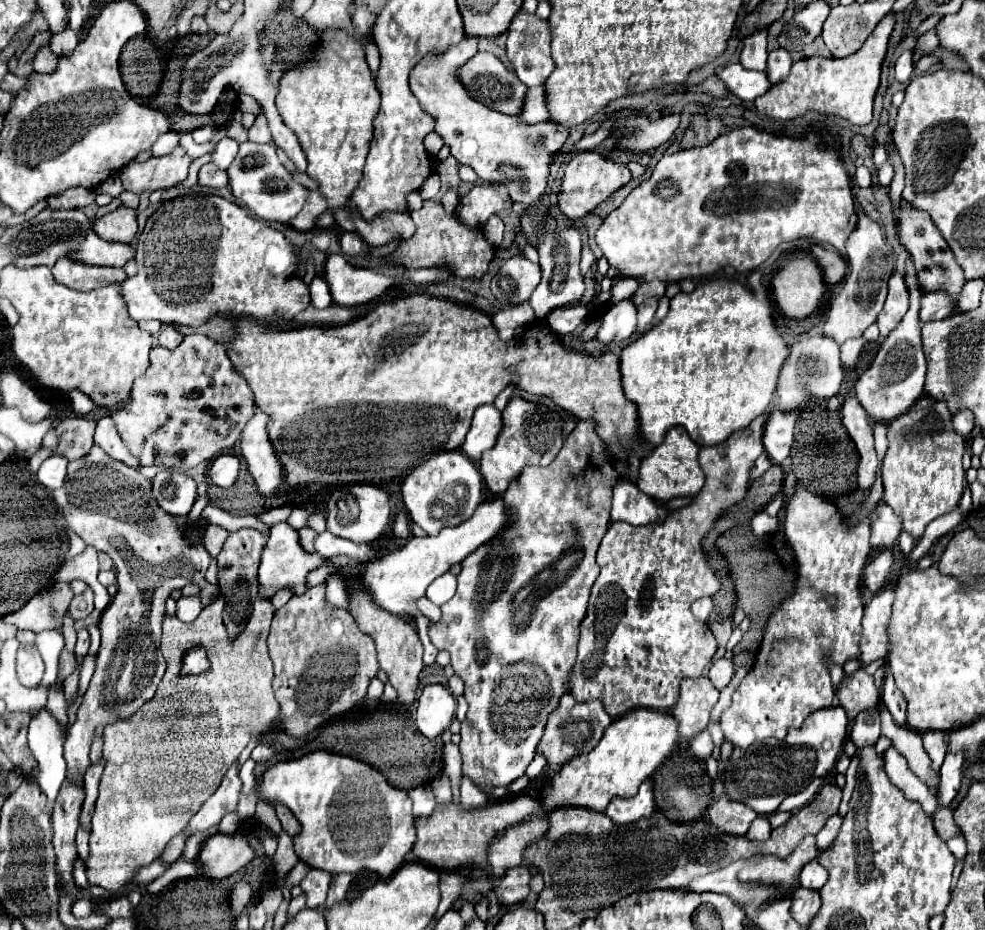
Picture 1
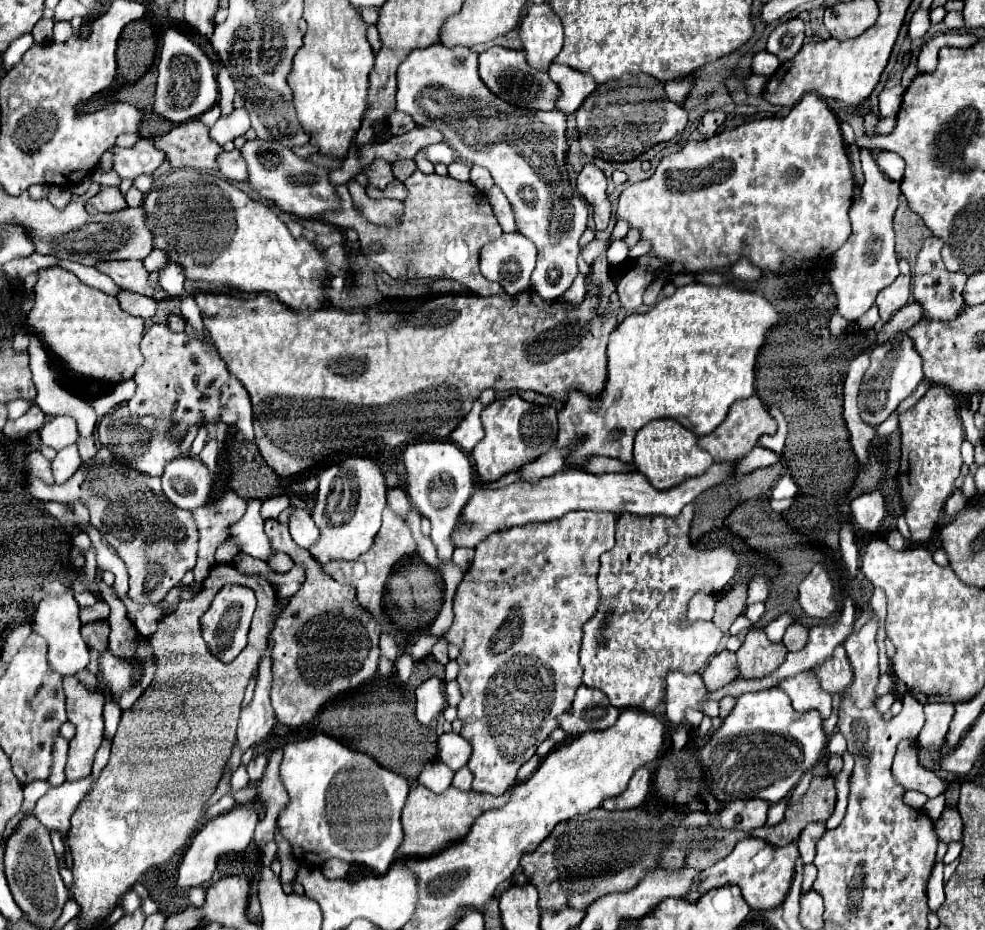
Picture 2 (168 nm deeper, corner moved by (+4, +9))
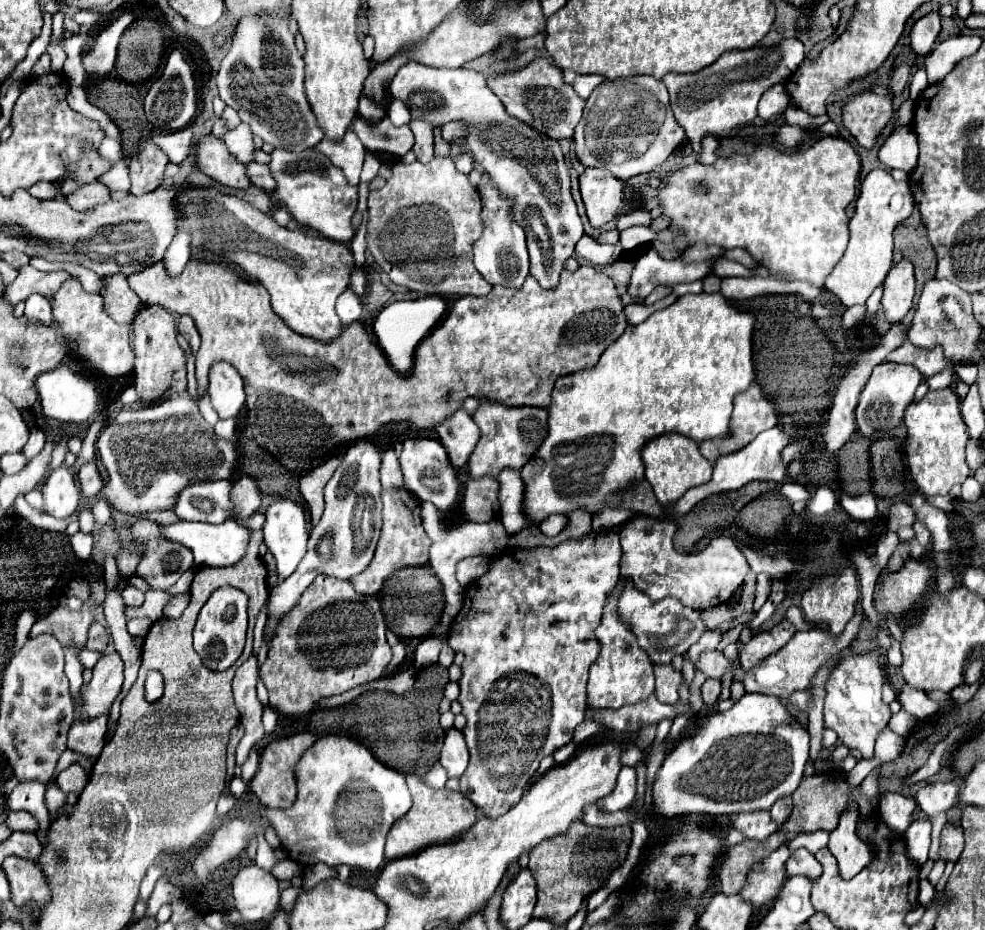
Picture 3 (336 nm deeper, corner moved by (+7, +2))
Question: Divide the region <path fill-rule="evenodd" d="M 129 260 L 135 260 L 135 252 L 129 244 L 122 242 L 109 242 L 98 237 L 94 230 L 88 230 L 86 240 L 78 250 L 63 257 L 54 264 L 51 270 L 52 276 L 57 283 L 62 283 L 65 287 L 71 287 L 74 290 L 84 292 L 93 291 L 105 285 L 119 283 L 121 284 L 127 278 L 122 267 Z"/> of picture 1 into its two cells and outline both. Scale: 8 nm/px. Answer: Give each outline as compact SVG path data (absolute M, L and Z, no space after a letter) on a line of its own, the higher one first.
M91 229L83 245L70 253L69 258L85 265L122 268L129 260L135 260L135 252L129 244L105 241Z
M69 256L59 259L51 272L57 283L84 292L93 291L108 284L121 284L127 278L122 268L85 265L71 260Z

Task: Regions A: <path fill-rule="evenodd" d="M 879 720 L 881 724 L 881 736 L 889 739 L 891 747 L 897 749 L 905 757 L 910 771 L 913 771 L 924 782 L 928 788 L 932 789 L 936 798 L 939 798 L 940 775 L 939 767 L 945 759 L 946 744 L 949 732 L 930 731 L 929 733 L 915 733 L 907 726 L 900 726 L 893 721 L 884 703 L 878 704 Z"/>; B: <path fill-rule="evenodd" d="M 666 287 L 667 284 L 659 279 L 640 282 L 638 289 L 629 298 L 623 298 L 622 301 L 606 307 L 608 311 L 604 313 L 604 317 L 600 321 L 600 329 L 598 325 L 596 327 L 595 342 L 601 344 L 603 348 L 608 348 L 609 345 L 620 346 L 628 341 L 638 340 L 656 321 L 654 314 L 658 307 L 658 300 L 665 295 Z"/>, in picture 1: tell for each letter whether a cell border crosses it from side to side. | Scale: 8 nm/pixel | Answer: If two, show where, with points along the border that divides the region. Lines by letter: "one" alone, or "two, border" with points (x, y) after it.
A: two, border (923, 734), (923, 748), (927, 752), (931, 764), (937, 770)
B: two, border (630, 296), (636, 310), (636, 324), (629, 338), (630, 340)

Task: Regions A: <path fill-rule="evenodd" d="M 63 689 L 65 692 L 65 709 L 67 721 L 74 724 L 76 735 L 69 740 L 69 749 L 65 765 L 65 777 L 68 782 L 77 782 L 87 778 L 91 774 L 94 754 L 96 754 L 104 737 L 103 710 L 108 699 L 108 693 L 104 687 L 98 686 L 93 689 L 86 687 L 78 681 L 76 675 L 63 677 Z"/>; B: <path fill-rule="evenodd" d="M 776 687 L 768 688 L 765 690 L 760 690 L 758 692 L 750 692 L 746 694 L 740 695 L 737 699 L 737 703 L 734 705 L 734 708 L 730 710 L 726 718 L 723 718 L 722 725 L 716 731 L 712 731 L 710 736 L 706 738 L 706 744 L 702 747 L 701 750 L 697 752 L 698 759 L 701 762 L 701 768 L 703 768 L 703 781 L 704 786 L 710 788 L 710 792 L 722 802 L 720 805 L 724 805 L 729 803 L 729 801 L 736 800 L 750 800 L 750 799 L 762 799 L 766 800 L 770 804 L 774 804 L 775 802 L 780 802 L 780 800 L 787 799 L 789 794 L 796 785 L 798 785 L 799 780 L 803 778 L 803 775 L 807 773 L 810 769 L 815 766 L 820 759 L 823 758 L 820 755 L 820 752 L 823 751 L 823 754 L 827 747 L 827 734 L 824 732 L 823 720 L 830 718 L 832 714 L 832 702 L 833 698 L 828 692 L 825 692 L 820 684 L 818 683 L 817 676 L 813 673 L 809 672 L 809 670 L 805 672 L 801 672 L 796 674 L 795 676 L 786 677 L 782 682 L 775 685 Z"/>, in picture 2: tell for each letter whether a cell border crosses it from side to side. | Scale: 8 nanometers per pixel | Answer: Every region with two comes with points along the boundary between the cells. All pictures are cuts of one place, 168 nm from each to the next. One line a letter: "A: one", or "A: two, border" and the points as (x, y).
A: one
B: two, border (776, 687), (785, 692), (795, 711), (805, 712), (814, 710), (823, 719)

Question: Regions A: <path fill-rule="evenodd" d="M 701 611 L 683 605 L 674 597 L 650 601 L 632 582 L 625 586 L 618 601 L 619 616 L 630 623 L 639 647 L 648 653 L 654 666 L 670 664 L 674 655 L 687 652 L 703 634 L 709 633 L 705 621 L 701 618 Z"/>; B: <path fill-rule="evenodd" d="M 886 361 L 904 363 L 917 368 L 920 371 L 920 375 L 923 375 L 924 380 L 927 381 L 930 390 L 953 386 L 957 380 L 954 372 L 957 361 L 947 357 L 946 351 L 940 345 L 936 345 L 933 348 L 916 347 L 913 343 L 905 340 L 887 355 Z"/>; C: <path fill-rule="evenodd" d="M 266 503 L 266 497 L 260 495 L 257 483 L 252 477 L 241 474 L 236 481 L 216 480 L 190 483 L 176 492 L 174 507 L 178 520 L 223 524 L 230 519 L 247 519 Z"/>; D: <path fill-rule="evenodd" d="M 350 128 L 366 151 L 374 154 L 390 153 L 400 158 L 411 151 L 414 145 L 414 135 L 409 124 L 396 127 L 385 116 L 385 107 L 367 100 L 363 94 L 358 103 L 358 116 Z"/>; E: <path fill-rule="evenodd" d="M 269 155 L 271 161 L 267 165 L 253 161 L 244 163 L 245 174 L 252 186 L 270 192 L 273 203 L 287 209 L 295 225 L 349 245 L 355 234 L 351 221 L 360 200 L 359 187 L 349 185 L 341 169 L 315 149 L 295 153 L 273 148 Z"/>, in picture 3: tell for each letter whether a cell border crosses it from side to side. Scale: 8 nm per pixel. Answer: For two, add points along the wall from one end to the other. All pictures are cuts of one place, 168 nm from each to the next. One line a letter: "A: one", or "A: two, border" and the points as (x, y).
A: one
B: two, border (953, 370), (940, 370), (925, 379)
C: two, border (233, 481), (229, 491), (231, 515), (233, 518)
D: two, border (358, 116), (372, 123), (384, 117)
E: two, border (267, 164), (270, 176), (275, 183), (272, 192)

